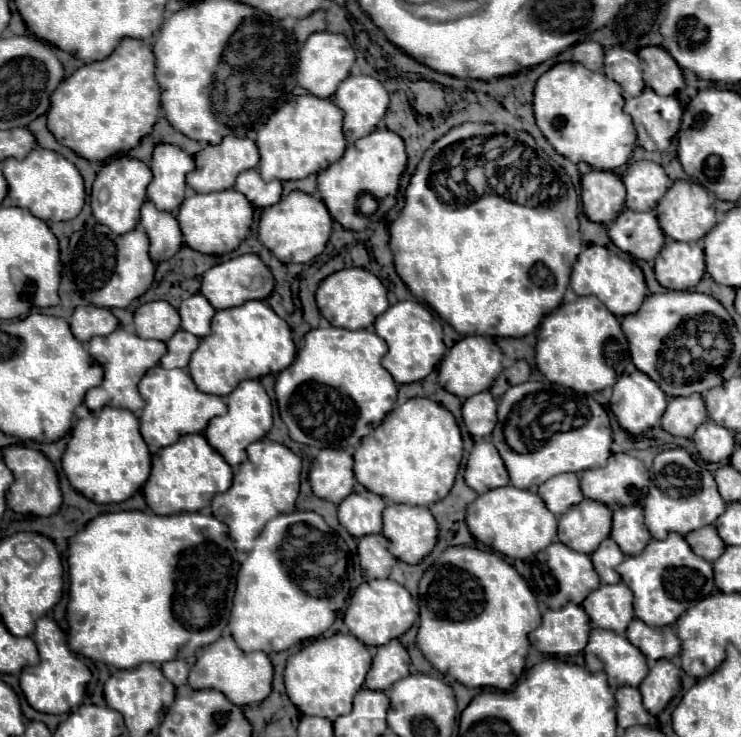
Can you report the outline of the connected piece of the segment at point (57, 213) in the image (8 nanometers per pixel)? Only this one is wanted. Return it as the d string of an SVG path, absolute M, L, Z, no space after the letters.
M36 147L22 161L6 159L2 161L4 177L8 181L8 201L10 205L24 207L42 221L70 221L84 205L84 179L74 163L64 159L60 153Z

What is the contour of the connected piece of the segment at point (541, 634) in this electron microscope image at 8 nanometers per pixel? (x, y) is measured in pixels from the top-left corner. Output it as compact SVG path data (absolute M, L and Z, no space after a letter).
M568 603L558 611L548 609L542 615L542 625L528 635L530 643L546 655L576 655L588 643L590 619L586 611Z

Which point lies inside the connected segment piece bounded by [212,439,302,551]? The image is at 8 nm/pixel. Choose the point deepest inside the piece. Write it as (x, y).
(267, 485)

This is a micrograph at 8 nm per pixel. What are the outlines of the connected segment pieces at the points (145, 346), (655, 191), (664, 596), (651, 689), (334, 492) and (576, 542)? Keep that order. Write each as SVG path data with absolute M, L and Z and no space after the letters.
M116 329L112 335L90 339L88 351L94 359L102 363L104 381L86 393L86 401L84 401L86 407L92 411L98 411L104 405L110 405L110 407L128 409L134 413L140 411L144 407L144 399L138 393L138 383L150 367L158 365L160 357L166 353L166 343L160 343L154 339L140 339L138 335L128 333L126 329Z
M632 161L622 177L626 185L626 207L632 211L652 211L670 187L670 179L658 163Z
M670 533L664 541L652 539L640 555L626 557L616 567L616 571L634 593L636 617L650 627L664 627L676 623L676 619L688 607L692 607L692 603L698 603L714 591L712 563L696 555L688 541L678 533Z
M668 659L656 661L656 665L646 675L646 679L640 683L640 693L648 713L658 715L678 695L682 685L680 675L682 669L678 669L672 661Z
M322 449L310 467L310 485L316 497L338 505L354 489L352 455L344 449Z
M584 499L558 519L558 537L566 547L590 555L610 535L612 511L604 503Z

